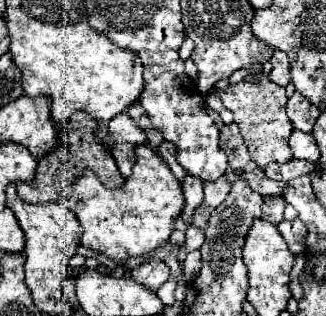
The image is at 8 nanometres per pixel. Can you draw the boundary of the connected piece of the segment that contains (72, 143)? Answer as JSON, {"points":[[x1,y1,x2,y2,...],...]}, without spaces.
{"points":[[76,112,72,116,72,120,68,124,56,124,58,130,60,130,60,148,54,150,52,154,48,154,46,158,40,158,38,160,38,170,36,170,36,178,32,184,18,184,18,194,24,202,34,202,34,204,46,204,46,202,64,202,70,198,70,192,72,192,72,184,76,182,76,178,82,176,84,170,92,170,94,174,98,174,98,178,106,184,106,186,112,186,112,188,118,188,122,186,124,178,122,174,118,172,116,168,116,162,112,158,112,154,100,144,94,140,94,134,92,130,96,130,96,122,88,116,88,114,82,114,82,112]]}

